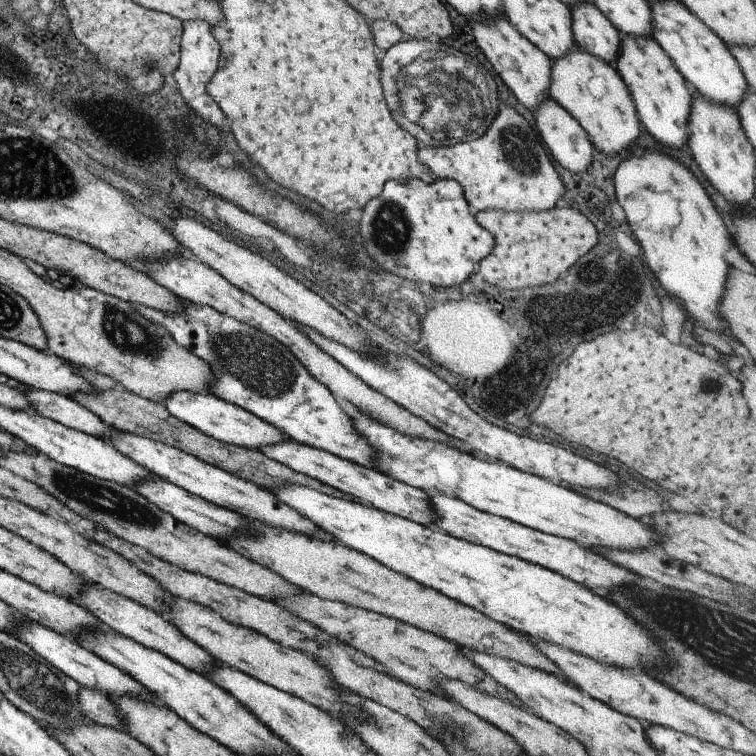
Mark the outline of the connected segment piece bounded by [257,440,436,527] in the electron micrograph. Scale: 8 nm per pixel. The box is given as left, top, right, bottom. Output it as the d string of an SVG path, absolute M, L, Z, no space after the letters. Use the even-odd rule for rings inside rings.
M289 440L261 447L257 451L263 453L267 458L288 466L295 472L310 476L312 479L330 486L331 489L340 490L345 496L353 497L362 505L369 505L386 513L409 519L421 526L432 526L432 523L436 520L436 514L430 505L430 495L379 471L365 468L324 450Z

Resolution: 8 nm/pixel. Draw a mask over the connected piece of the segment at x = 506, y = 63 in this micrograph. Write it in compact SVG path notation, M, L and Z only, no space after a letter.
M503 16L493 17L486 21L470 21L473 38L484 54L495 74L503 80L505 86L513 93L518 102L532 112L541 101L548 98L548 84L552 61L534 47Z

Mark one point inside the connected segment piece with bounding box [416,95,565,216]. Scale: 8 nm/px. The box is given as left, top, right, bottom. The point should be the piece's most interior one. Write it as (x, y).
(507, 168)

